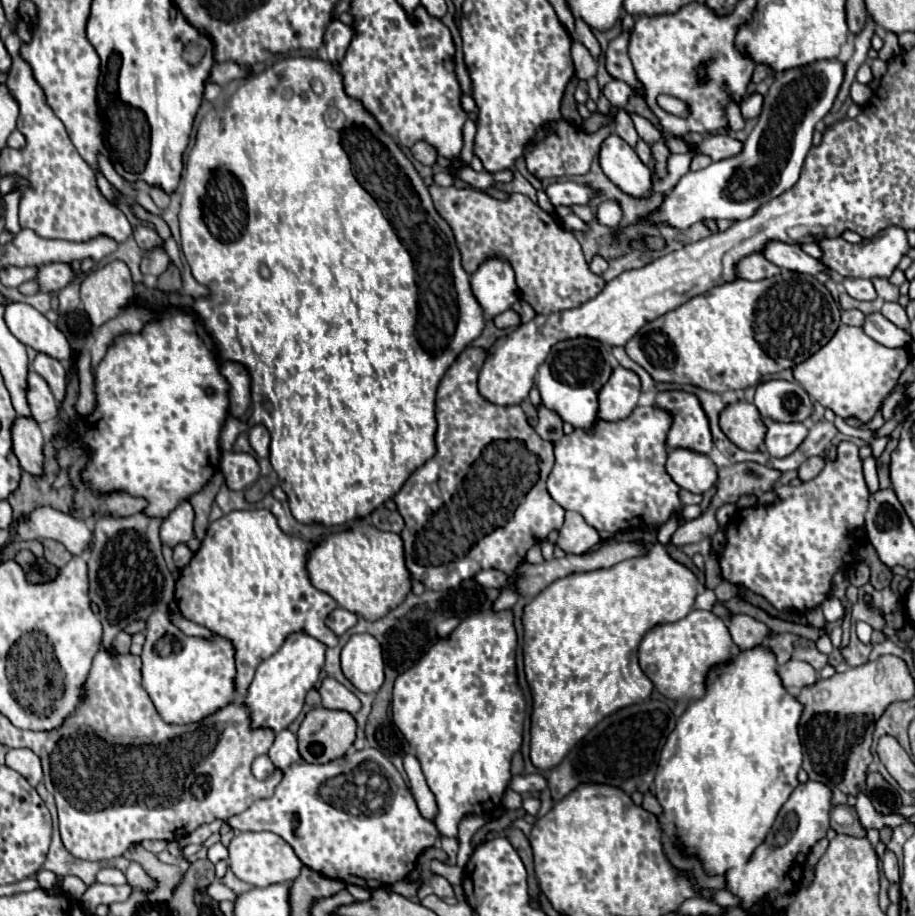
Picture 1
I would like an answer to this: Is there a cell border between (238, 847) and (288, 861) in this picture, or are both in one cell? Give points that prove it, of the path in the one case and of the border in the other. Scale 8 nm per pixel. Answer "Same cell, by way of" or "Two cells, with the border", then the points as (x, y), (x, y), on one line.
Same cell, by way of (265, 870)

